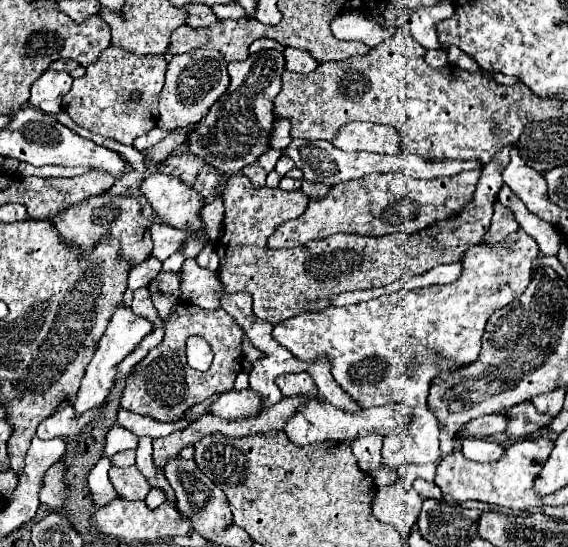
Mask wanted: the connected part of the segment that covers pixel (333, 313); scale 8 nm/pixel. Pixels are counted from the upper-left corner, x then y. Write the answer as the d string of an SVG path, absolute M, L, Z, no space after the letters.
M522 229L506 237L506 243L498 245L474 245L464 253L462 261L462 275L454 283L448 285L434 285L414 291L396 291L384 295L380 299L346 305L346 307L328 307L322 313L304 313L300 317L286 319L278 323L272 331L272 337L284 345L294 357L306 363L314 363L318 359L326 359L332 365L332 377L336 383L362 407L386 405L386 403L406 403L411 416L412 425L400 437L388 439L384 443L384 463L400 465L400 463L436 463L440 459L438 449L438 421L430 411L426 411L426 393L430 381L438 375L440 363L446 361L448 365L468 365L468 361L476 361L478 357L478 339L484 333L484 325L490 315L506 307L514 301L530 283L532 261L538 257L536 241L526 235Z

